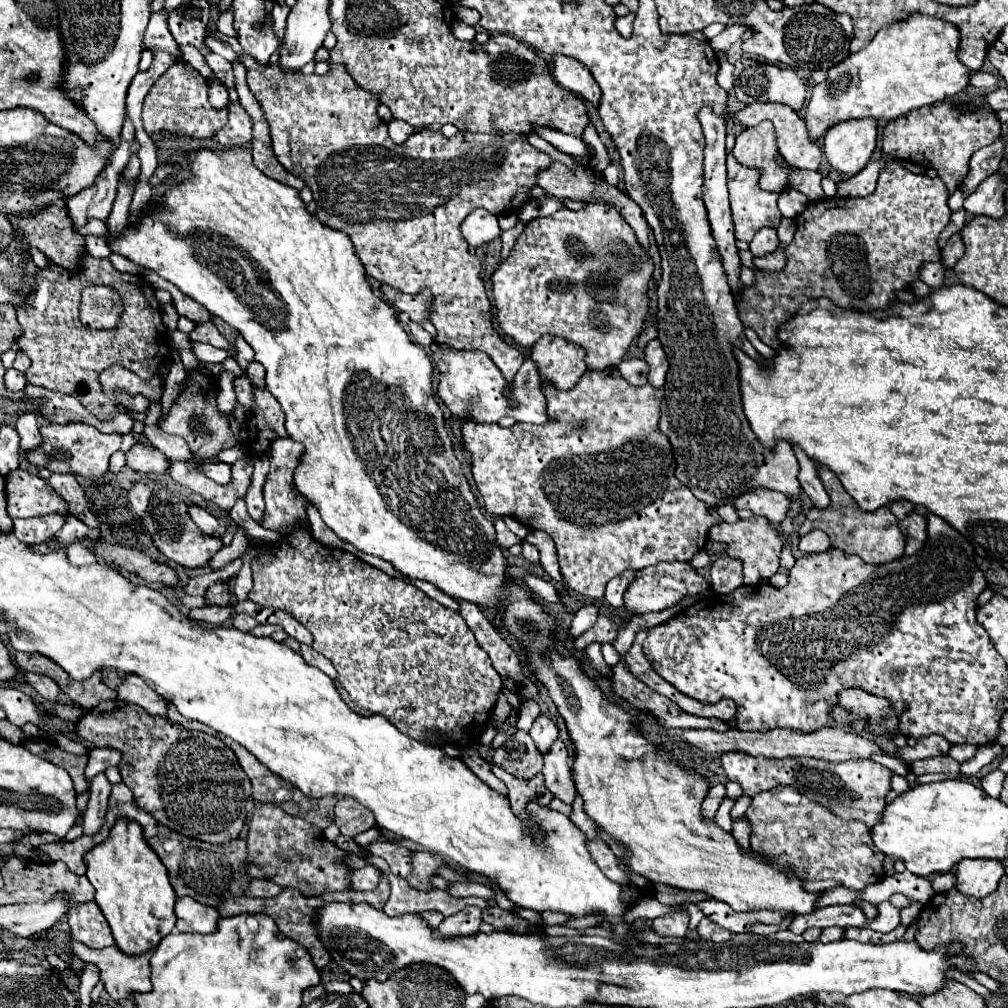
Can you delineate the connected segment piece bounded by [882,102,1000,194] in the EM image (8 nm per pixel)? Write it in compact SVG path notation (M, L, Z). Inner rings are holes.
M942 102L932 108L920 108L884 128L884 154L902 158L924 168L934 168L948 186L950 194L970 170L970 158L976 150L992 144L1000 134L1000 120L986 108L958 108L952 102Z

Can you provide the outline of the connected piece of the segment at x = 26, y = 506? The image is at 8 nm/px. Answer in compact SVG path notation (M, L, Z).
M16 470L6 482L8 514L12 518L40 518L40 516L68 516L68 504L60 498L46 480L26 470Z

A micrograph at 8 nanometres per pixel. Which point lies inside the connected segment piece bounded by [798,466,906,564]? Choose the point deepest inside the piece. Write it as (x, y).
(876, 537)

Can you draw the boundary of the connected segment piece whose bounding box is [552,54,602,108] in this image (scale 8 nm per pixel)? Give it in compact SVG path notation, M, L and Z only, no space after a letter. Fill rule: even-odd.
M562 54L552 56L552 60L554 60L556 82L560 82L566 90L578 94L582 100L586 100L588 104L598 108L602 90L596 84L590 70L582 62L576 62L574 58L568 58L568 56L562 56Z

